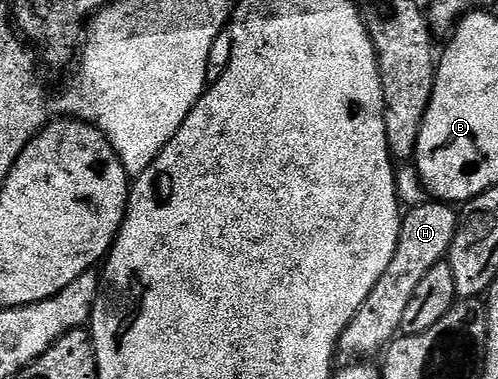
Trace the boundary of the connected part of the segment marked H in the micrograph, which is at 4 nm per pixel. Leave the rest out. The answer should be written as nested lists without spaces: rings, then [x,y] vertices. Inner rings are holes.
[[[426,202],[418,208],[410,208],[401,217],[399,242],[395,246],[395,258],[391,258],[383,278],[375,282],[375,290],[367,294],[367,302],[359,306],[359,314],[351,318],[347,330],[343,330],[341,341],[337,344],[340,359],[345,362],[365,362],[398,339],[403,314],[419,282],[431,270],[431,266],[442,263],[449,255],[449,247],[455,238],[458,213],[444,202]]]

